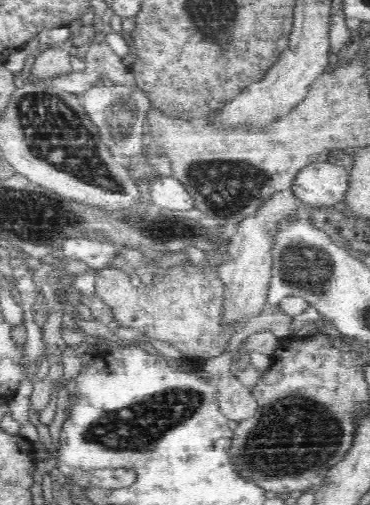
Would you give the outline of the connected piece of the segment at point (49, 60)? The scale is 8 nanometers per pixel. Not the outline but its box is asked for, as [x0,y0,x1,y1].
[30,45,72,80]

